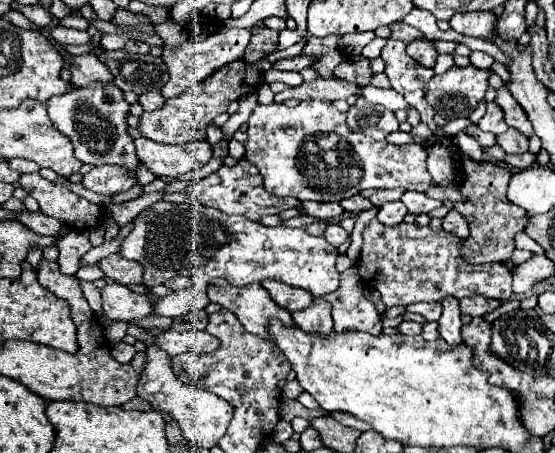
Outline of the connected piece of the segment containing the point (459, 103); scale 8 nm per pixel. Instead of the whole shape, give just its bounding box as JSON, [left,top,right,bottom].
[426,67,490,119]

